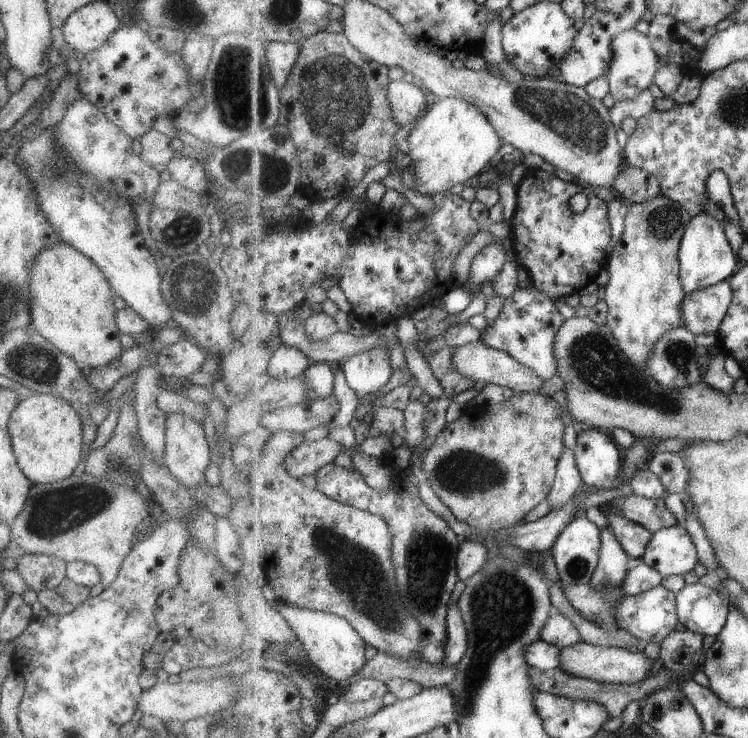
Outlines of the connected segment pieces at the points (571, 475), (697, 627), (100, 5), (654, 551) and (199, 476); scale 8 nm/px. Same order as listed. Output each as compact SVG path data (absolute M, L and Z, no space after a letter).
M566 447L564 456L560 458L554 490L547 498L551 509L568 504L584 484L585 480L578 466L576 451Z
M687 584L677 596L679 618L688 630L717 637L726 628L732 610L719 589Z
M92 1L72 12L62 30L74 51L87 53L100 48L120 26L120 15L106 2Z
M685 525L656 531L643 562L657 568L664 576L688 574L700 563L699 548Z
M170 414L166 418L166 454L164 462L168 470L176 476L176 480L188 489L196 488L198 484L205 482L206 468L211 463L210 448L204 433L204 427L200 422L192 420L184 414Z

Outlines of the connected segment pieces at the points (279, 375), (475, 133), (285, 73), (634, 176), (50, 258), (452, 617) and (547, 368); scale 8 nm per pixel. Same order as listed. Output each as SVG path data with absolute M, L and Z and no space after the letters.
M283 344L269 363L269 378L292 380L298 378L313 365L313 360L298 346Z
M454 96L441 98L431 107L424 119L416 124L403 148L412 158L416 171L416 184L410 188L422 196L433 199L440 192L450 192L458 183L465 185L465 182L480 175L482 170L490 168L492 158L500 152L500 148L504 144L496 126L492 124L490 116L480 106L474 106L466 98L454 98Z
M268 43L268 64L276 86L284 92L303 49L297 43Z
M626 164L624 172L616 178L613 188L617 195L628 198L632 203L646 202L664 193L658 176L630 164Z
M56 242L36 254L34 266L30 268L30 320L31 325L52 344L72 357L82 372L108 366L122 356L125 348L120 343L121 332L116 324L114 299L117 294L112 290L106 275L93 260L78 252L70 244Z
M459 602L450 608L448 628L450 640L448 640L448 656L446 656L445 664L457 666L466 658L468 648L470 648L470 630L464 620Z
M536 286L531 288L518 287L516 294L507 297L502 313L494 320L491 326L488 324L482 335L488 346L506 351L514 356L518 362L523 362L528 368L539 372L544 380L552 380L554 376L559 374L560 368L558 356L556 356L556 336L558 336L558 332L562 330L562 326L566 324L566 321L554 297L548 296Z

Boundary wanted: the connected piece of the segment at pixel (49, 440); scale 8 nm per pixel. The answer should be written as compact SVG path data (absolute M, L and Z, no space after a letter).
M36 393L22 399L10 416L8 432L18 468L33 485L64 480L72 476L82 460L83 424L78 412L63 398Z

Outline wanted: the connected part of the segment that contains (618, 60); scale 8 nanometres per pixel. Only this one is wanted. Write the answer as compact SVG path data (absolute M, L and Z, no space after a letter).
M635 29L624 30L620 32L614 42L616 58L612 60L612 70L610 72L611 95L616 101L634 100L638 98L644 90L648 90L652 84L655 84L656 74L662 68L663 62L661 56L652 46L652 39L649 34L643 34Z

